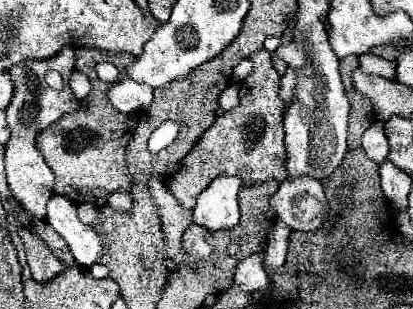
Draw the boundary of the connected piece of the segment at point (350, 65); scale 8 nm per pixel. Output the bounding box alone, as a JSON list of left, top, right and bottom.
[340,55,358,91]

